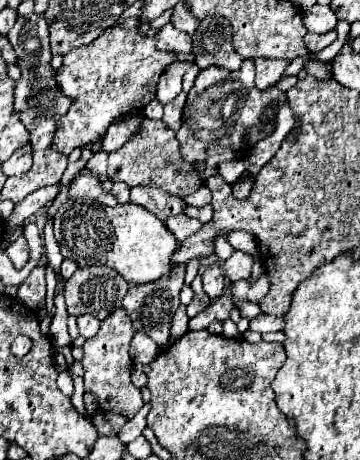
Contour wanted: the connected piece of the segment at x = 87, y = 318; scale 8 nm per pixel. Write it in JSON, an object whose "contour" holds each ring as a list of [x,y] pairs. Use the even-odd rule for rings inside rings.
{"contour":[[[80,315],[80,317],[78,317],[78,329],[80,329],[80,335],[82,335],[82,337],[90,339],[90,337],[94,337],[94,335],[98,333],[98,329],[100,329],[100,319],[94,317],[94,315]]]}

